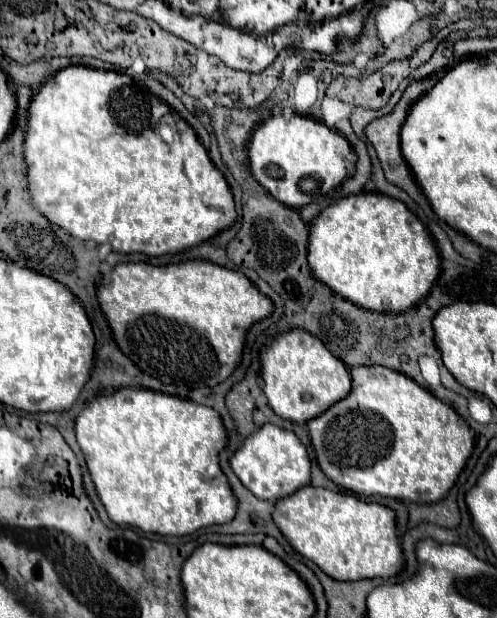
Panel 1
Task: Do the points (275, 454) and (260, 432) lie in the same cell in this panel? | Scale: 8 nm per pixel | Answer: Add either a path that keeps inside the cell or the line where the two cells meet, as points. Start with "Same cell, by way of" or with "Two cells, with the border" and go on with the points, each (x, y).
Same cell, by way of (268, 444)

